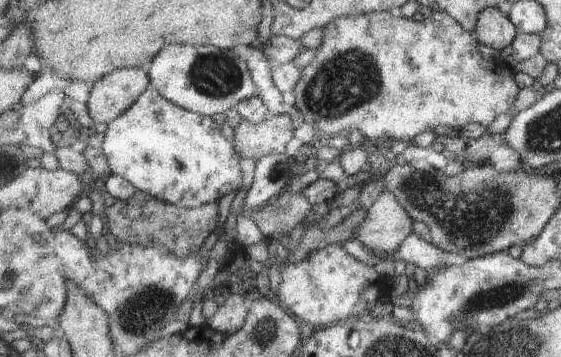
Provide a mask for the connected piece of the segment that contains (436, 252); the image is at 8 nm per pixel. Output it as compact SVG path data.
M412 234L400 246L398 252L392 256L391 260L404 260L406 263L413 263L428 273L431 273L445 265L444 259L442 258L444 251L433 243L422 240L418 234Z

